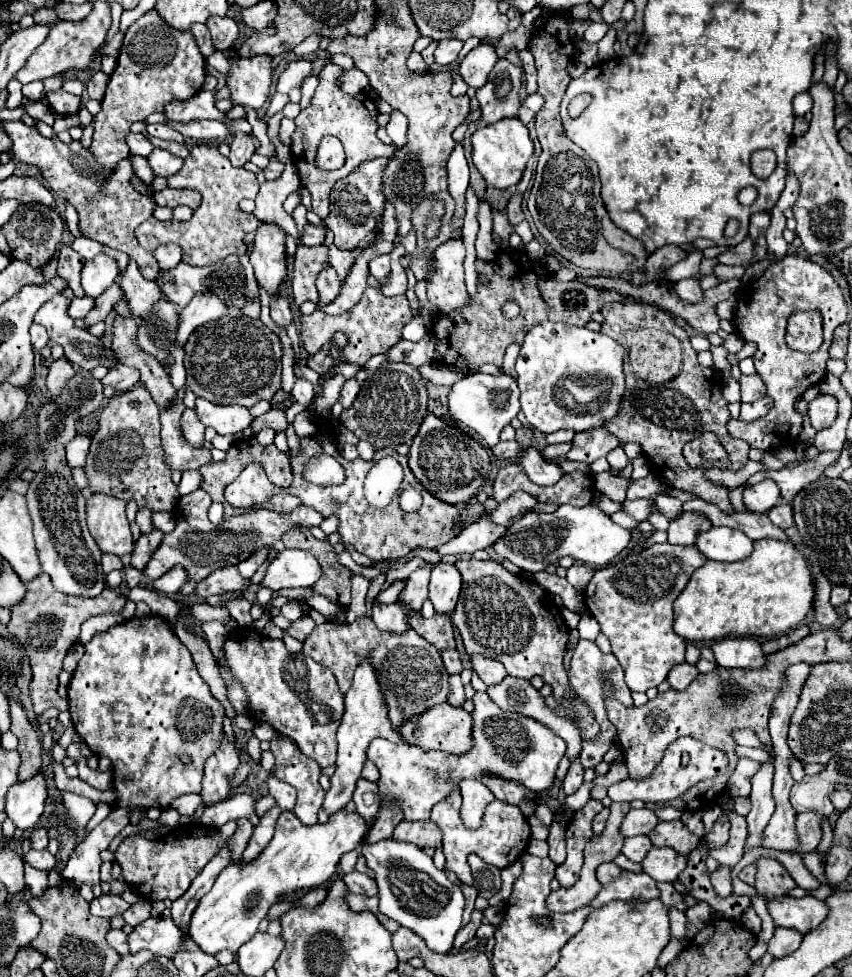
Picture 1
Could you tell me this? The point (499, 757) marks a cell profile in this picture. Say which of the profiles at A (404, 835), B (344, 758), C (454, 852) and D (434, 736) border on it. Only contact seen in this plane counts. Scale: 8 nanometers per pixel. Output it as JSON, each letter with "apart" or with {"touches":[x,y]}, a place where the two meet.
{"A":{"touches":[416,820]},"B":{"touches":[381,737]},"C":{"touches":[442,801]},"D":{"touches":[447,751]}}

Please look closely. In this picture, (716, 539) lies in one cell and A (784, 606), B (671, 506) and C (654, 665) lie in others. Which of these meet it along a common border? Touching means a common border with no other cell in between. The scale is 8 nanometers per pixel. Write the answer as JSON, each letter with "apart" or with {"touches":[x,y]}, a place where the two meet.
{"A":{"touches":[734,561]},"B":"apart","C":{"touches":[700,552]}}

